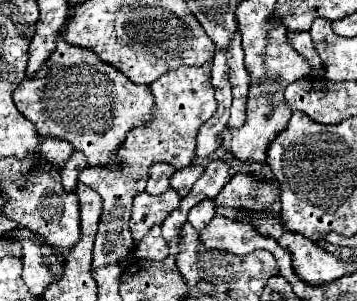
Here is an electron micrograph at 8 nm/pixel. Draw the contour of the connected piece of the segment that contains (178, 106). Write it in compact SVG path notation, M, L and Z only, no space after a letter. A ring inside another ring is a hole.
M211 64L209 66L181 66L163 74L151 86L155 98L153 118L145 126L133 128L121 150L119 158L125 164L121 172L103 170L103 168L85 168L79 176L79 182L93 188L103 200L103 216L99 222L99 232L95 238L93 250L93 268L103 268L109 264L125 264L135 242L129 228L131 202L135 194L145 190L149 166L155 162L169 162L175 168L189 166L195 158L195 136L203 122L211 118L217 108L215 90L211 84Z

